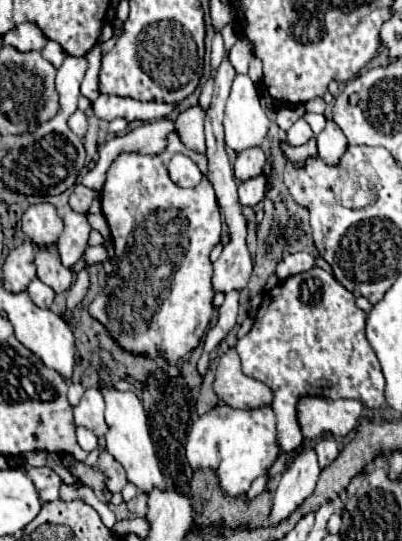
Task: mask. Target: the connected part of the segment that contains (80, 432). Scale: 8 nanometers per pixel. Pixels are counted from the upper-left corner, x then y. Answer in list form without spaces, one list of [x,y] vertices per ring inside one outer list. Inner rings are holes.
[[[77,428],[77,442],[85,452],[91,452],[97,448],[97,438],[93,432],[85,430],[85,428]]]

